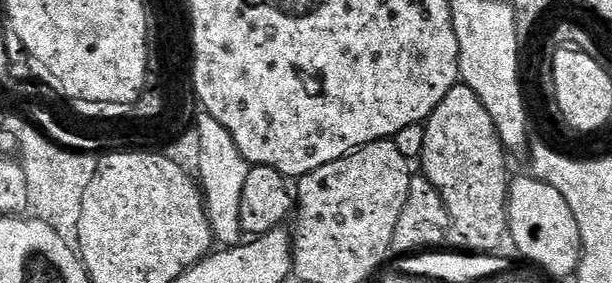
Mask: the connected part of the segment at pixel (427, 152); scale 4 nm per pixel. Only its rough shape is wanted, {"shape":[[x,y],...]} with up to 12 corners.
{"shape":[[456,84],[425,121],[421,175],[449,244],[508,239],[507,159],[489,110]]}

